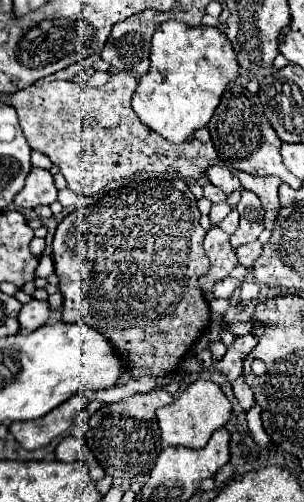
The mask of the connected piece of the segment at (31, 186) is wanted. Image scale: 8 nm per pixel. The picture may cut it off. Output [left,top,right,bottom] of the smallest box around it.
[16,169,56,207]

